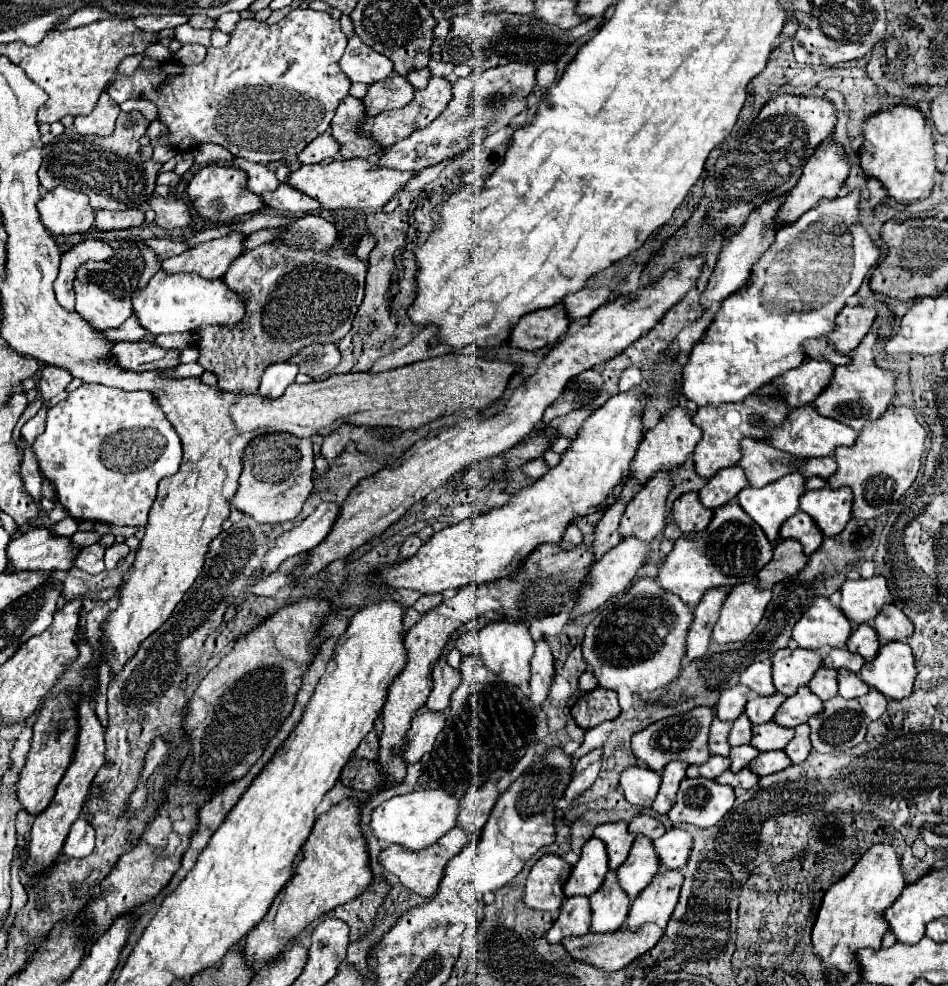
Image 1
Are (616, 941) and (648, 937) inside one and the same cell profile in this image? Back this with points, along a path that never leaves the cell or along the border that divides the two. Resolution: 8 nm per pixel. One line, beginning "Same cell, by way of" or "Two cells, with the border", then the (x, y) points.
Same cell, by way of (633, 942)

